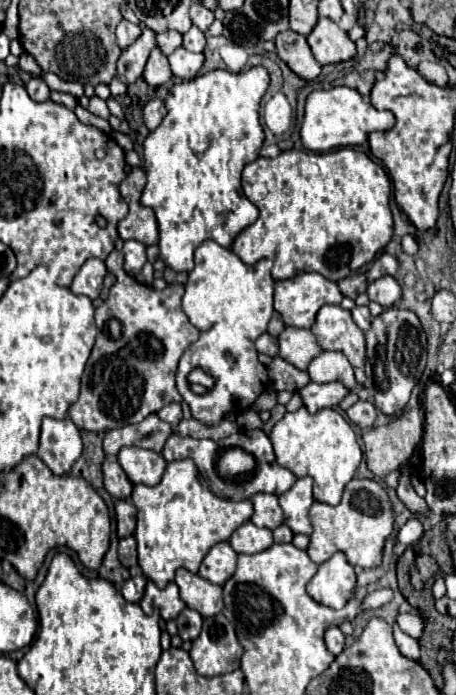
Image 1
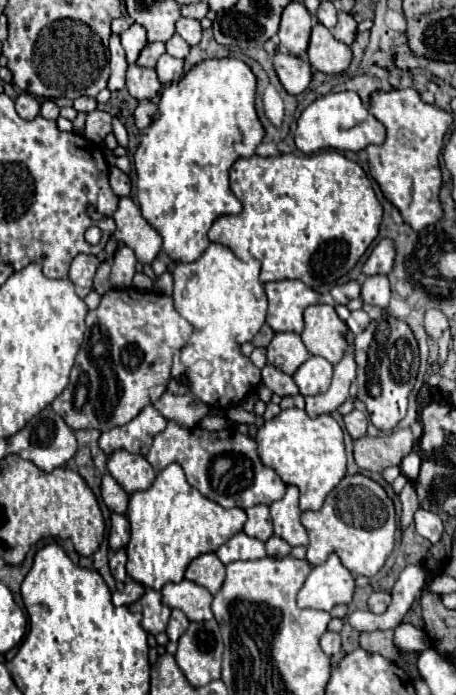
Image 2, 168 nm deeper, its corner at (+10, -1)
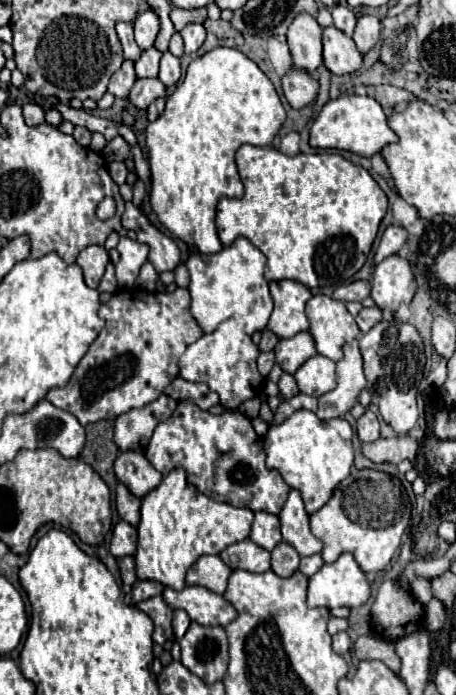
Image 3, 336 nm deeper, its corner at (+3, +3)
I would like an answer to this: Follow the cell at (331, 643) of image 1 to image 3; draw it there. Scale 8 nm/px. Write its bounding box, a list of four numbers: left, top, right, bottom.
[333,632,351,654]

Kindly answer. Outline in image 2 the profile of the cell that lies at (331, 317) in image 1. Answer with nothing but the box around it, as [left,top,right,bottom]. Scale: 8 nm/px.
[302,304,348,364]

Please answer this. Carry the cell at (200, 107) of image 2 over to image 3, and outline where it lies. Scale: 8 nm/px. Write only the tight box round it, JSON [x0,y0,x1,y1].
[147,48,285,254]

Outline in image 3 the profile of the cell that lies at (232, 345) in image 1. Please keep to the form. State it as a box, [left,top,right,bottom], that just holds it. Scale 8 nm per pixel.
[179,322,265,408]

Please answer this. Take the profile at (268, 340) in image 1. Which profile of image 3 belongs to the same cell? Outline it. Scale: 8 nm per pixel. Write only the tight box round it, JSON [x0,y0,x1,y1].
[257,352,275,376]

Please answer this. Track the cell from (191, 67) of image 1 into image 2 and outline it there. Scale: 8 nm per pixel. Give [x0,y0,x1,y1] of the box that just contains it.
[156,54,184,84]

